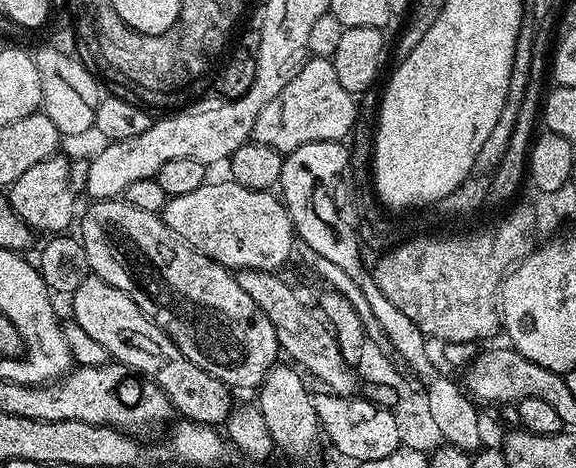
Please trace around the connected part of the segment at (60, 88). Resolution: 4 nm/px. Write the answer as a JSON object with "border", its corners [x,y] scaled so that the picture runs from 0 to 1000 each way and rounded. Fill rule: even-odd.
{"border":[[[87,98],[76,103],[59,113],[61,139],[71,160],[71,235],[99,269],[104,288],[137,291],[155,282],[163,271],[165,233],[177,214],[179,192],[156,154],[122,122],[122,113]]]}

